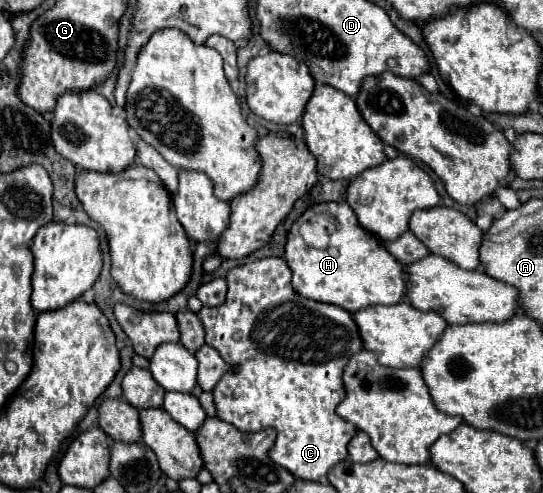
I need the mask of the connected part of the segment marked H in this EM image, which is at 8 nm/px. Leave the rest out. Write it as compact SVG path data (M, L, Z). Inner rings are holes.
M322 202L310 206L290 228L284 258L292 270L292 286L300 296L306 296L316 302L326 302L344 308L346 312L362 310L364 306L374 304L398 304L406 296L406 280L404 280L404 264L396 262L392 254L382 246L382 242L364 230L354 210L346 202ZM306 224L306 238L300 234L300 228Z

